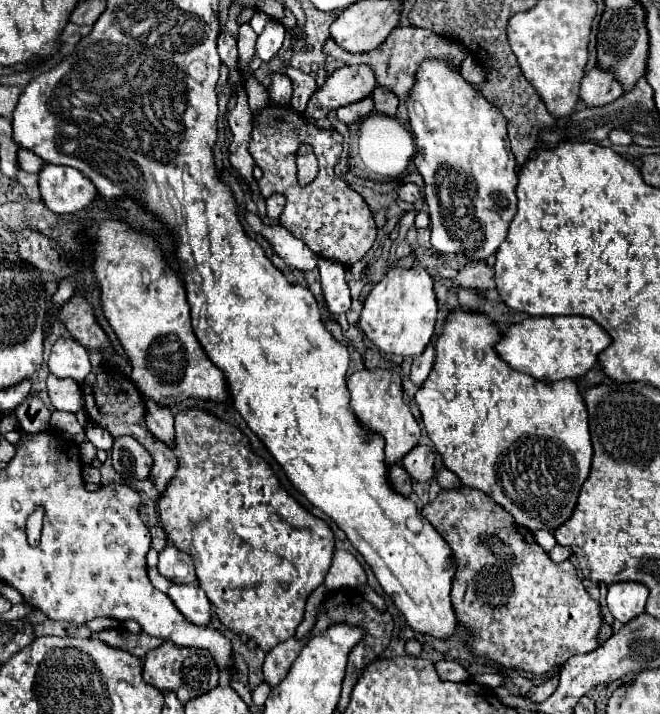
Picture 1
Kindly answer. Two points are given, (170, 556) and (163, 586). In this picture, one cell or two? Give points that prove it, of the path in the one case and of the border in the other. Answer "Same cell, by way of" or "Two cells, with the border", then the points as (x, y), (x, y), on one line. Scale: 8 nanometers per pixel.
Two cells, with the border (156, 567), (159, 570), (159, 573), (161, 573), (163, 577), (167, 577), (167, 579), (169, 579), (169, 581), (171, 581), (172, 584)

